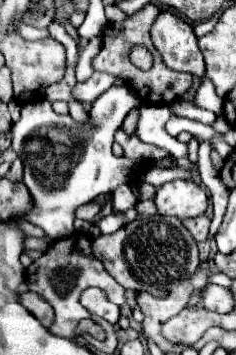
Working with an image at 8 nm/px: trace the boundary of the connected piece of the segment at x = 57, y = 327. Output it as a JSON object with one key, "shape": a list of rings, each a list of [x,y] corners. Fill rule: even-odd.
{"shape":[[[73,234],[69,238],[57,240],[39,260],[35,260],[27,272],[25,272],[25,282],[29,286],[31,292],[39,294],[45,302],[49,302],[55,310],[55,322],[49,328],[51,334],[55,336],[63,336],[63,338],[75,338],[79,336],[79,328],[77,324],[83,318],[93,318],[81,304],[79,304],[79,296],[85,288],[89,286],[119,286],[115,282],[115,278],[101,266],[99,260],[93,258],[91,254],[91,246],[87,242],[81,244],[81,240],[89,240],[83,234]]]}

